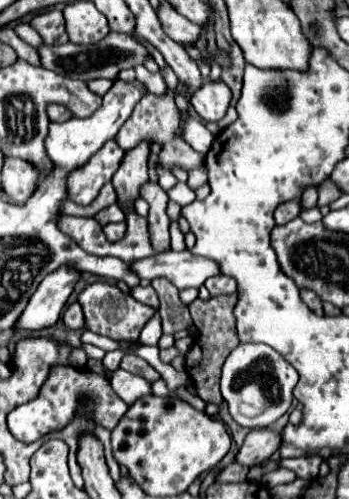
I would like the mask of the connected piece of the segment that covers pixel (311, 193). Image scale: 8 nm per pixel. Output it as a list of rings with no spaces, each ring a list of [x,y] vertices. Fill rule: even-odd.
[[[306,187],[302,194],[302,209],[301,211],[304,211],[304,209],[310,209],[317,205],[318,201],[318,191],[314,187]]]

